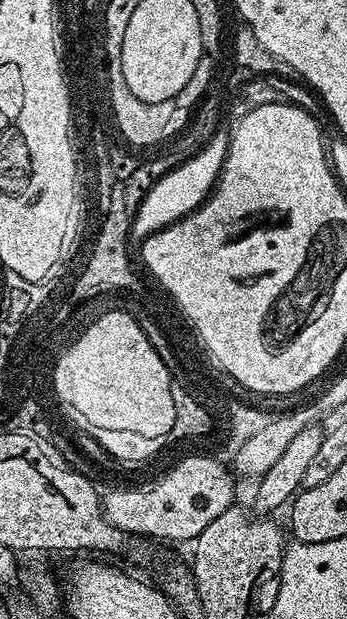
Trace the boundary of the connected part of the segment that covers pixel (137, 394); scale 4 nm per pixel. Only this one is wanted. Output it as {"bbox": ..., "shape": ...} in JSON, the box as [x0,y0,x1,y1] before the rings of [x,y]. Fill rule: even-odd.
{"bbox":[53,314,174,436],"shape":[[[102,314],[81,337],[75,338],[74,347],[56,362],[60,365],[53,379],[59,384],[56,397],[64,394],[96,425],[169,436],[174,424],[171,398],[174,380],[152,346],[145,326],[143,329],[130,314]]]}

